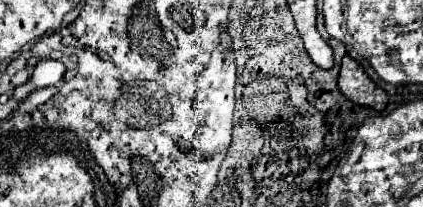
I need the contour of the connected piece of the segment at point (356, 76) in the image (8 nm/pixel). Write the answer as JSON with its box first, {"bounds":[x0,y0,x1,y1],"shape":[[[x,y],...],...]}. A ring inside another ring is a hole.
{"bounds":[337,57,387,109],"shape":[[[343,57],[341,61],[337,85],[339,85],[339,91],[353,103],[375,107],[375,109],[387,107],[387,93],[375,87],[375,83],[367,77],[363,67],[351,57]]]}

